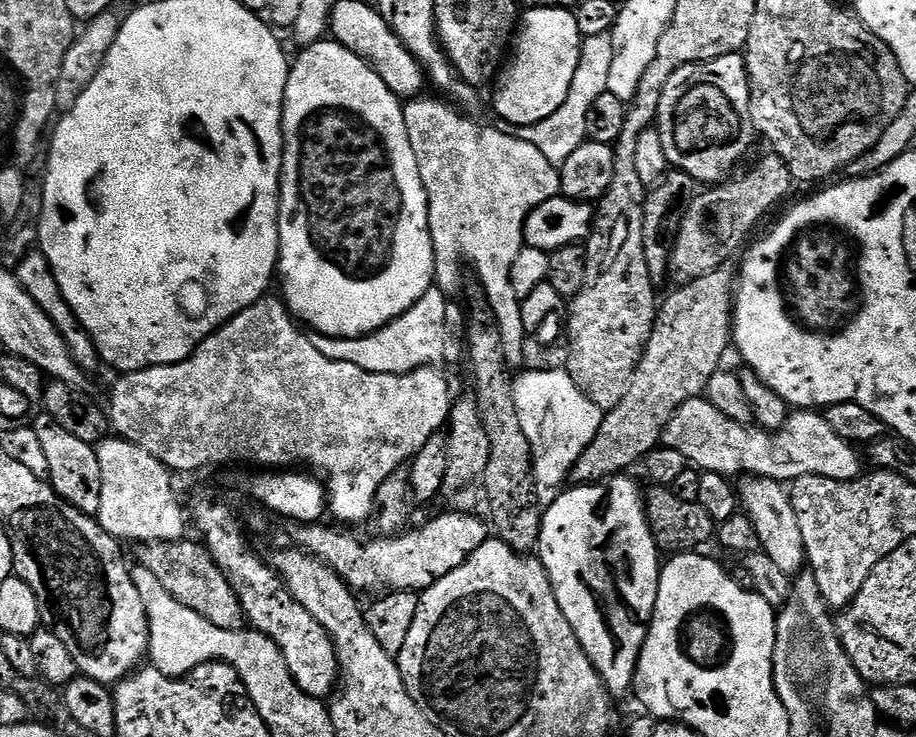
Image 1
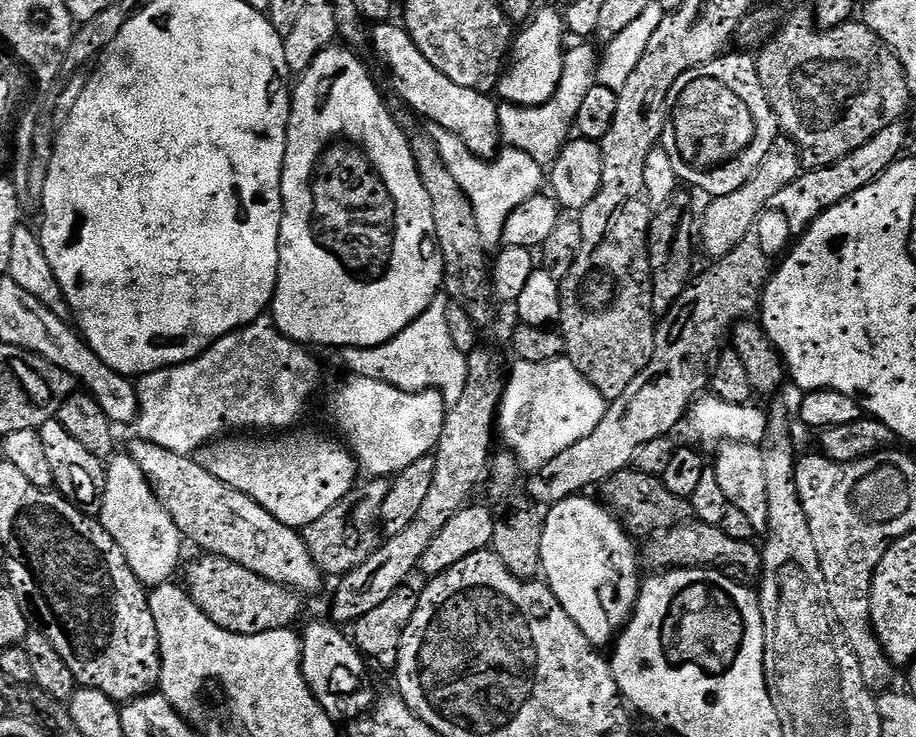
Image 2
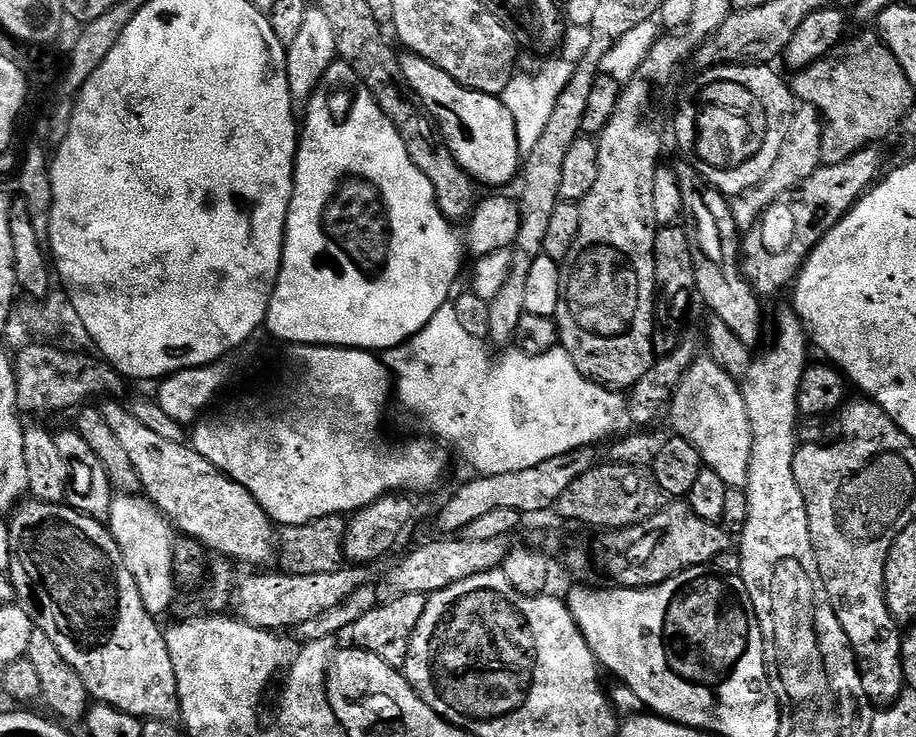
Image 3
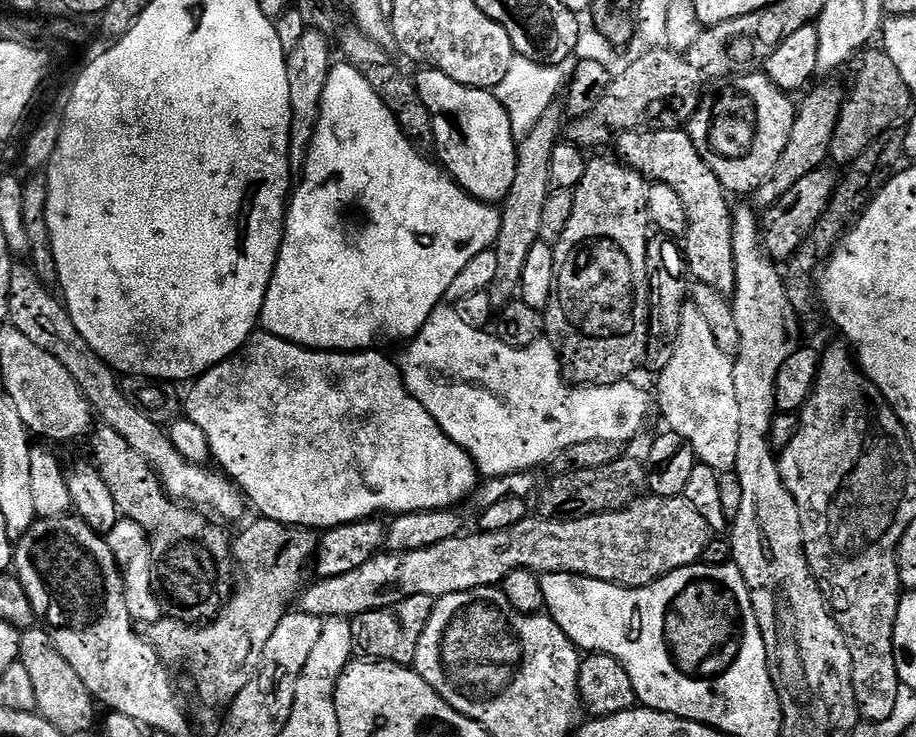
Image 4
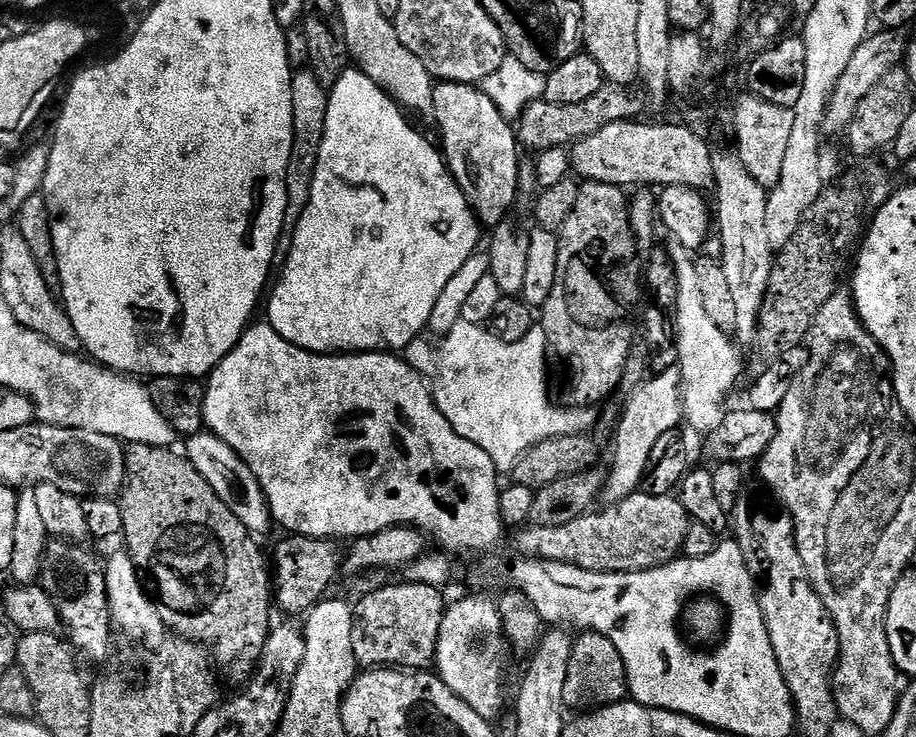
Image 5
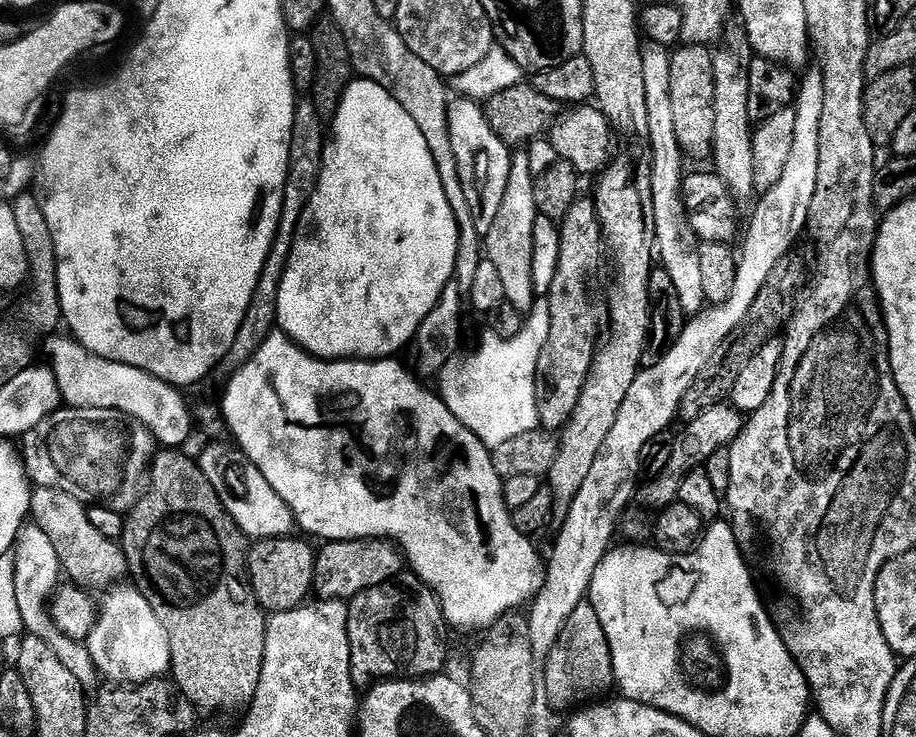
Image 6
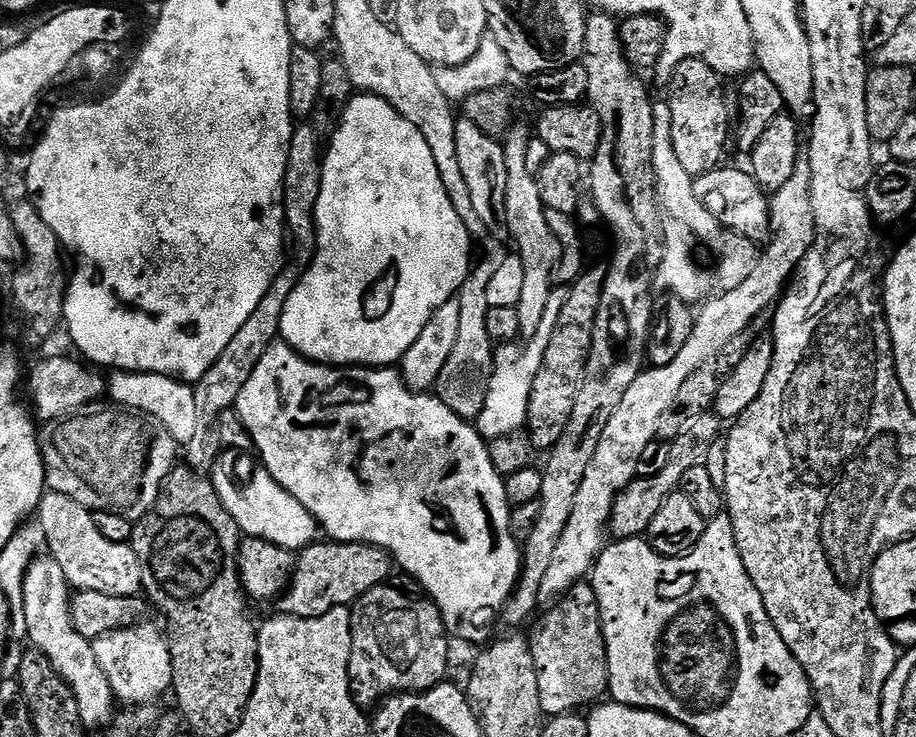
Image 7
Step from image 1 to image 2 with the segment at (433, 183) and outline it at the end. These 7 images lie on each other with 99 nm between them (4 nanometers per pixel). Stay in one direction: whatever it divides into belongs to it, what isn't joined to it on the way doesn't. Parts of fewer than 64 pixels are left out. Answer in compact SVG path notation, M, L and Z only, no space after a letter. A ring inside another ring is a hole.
M436 126L431 129L430 135L438 146L438 154L442 154L442 162L446 162L446 170L454 174L454 182L462 186L466 198L474 206L474 218L478 218L478 230L482 234L485 245L499 245L504 239L506 218L522 206L530 198L541 195L546 184L545 169L522 150L505 147L491 158L477 156L450 130Z

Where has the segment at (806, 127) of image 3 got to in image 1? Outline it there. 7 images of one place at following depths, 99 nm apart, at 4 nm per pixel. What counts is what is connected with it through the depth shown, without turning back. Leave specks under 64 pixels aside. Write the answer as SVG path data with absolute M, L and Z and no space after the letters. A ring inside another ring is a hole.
M767 154L742 180L725 182L701 191L690 202L682 218L682 226L676 235L672 253L668 259L671 279L677 285L689 284L704 274L725 267L728 259L745 247L744 239L756 228L756 223L788 196L794 181L786 162L775 154Z

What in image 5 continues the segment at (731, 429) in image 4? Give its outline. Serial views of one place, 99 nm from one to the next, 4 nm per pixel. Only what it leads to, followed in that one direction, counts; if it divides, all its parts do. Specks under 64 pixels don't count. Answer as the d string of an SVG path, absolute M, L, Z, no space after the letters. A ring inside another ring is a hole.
M669 239L667 243L666 251L678 278L678 302L674 313L674 352L678 357L682 416L694 431L707 434L714 432L724 421L724 399L732 388L732 380L740 376L742 361L735 353L737 345L728 341L731 340L729 333L718 330L718 326L714 326L714 321L704 309L693 253L685 250L677 240Z

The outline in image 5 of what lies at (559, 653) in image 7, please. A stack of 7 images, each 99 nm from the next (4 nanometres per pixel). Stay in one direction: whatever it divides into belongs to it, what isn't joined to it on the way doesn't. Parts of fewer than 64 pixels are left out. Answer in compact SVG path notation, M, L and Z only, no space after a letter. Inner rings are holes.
M581 631L572 642L565 688L561 696L563 707L595 710L621 703L628 695L628 675L624 669L622 654L614 650L614 642L597 632Z

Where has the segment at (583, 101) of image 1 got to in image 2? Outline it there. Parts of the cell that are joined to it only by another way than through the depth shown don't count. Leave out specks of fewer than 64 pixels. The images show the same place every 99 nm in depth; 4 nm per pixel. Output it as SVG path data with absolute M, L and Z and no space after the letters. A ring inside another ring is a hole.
M585 42L582 46L566 52L561 82L556 93L546 103L536 107L501 103L500 134L503 143L509 148L517 148L530 154L541 166L551 165L552 161L558 158L573 131L576 115L582 106L582 98L586 98L586 94L590 94L592 87L597 84L597 67L598 52L596 54L591 48L591 43Z

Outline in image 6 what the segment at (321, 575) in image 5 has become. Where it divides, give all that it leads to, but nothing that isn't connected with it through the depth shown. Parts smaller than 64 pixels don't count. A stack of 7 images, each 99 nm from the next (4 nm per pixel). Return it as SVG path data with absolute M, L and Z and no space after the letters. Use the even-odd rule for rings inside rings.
M295 535L279 536L269 540L257 540L248 549L248 578L252 589L265 613L290 612L295 608L305 607L308 595L313 595L316 582L316 552L307 544L309 541L295 540Z

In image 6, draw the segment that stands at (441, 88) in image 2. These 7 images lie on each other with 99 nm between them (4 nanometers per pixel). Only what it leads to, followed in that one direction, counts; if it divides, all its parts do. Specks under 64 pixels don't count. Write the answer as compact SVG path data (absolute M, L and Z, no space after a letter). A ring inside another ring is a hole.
M453 99L448 106L448 121L454 158L458 158L458 178L462 178L462 190L466 193L466 202L470 202L470 218L474 218L474 230L478 230L484 238L501 209L510 179L513 153L509 145L494 134L487 111L475 100Z

